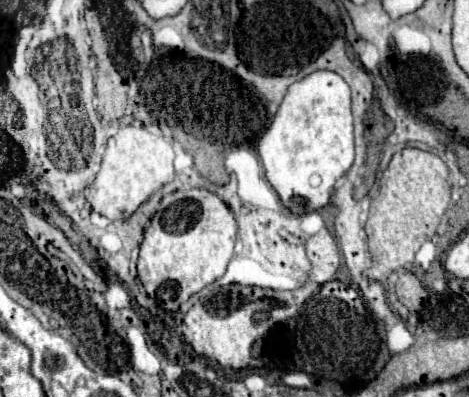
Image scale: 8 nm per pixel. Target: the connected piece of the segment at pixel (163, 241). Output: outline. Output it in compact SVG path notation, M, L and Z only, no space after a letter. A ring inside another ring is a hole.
M184 190L172 192L162 198L160 212L154 214L150 226L146 228L144 242L140 244L138 258L138 278L142 280L148 296L158 302L164 310L178 310L182 302L186 302L192 294L200 292L204 286L212 284L220 276L224 276L226 266L234 254L236 242L236 220L232 210L208 190Z

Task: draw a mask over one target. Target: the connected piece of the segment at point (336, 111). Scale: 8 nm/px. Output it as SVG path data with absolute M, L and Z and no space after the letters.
M316 70L304 76L288 88L270 128L263 134L256 152L282 204L294 214L326 206L334 182L344 176L354 162L350 86L332 70Z

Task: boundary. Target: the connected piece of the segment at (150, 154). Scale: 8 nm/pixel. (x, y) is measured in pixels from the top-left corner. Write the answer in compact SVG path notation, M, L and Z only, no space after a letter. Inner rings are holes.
M122 126L106 144L102 168L88 188L88 202L98 214L120 220L130 218L148 196L160 190L174 178L174 148L162 136L148 132L142 126Z

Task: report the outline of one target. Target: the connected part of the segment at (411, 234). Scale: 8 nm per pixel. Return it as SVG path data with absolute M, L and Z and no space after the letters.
M402 148L396 152L380 178L378 196L372 200L366 234L372 254L372 268L366 270L370 280L386 284L390 272L410 266L422 242L430 240L436 234L436 228L450 202L450 184L448 184L448 166L440 156L418 150Z

